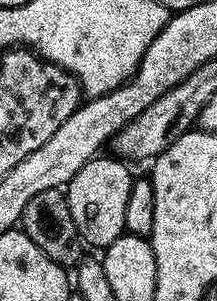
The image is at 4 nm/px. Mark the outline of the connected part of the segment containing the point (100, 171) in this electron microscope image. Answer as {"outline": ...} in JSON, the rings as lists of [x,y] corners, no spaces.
{"outline":[[[98,157],[93,159],[67,185],[71,217],[75,217],[77,231],[86,244],[98,249],[110,247],[125,231],[127,196],[131,193],[134,172],[128,171],[120,158]]]}

